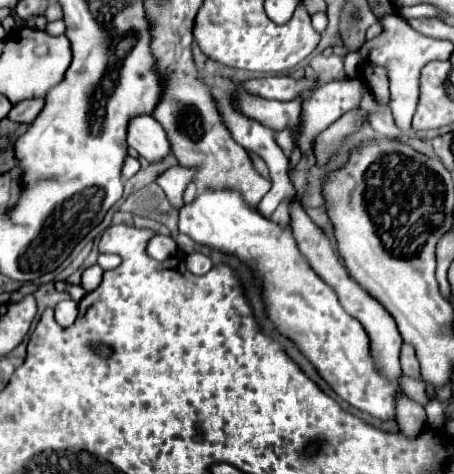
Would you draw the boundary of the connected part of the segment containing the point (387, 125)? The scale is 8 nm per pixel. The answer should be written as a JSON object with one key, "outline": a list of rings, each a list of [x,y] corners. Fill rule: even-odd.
{"outline":[[[366,86],[366,88],[362,88],[360,110],[364,110],[364,112],[366,112],[366,120],[370,122],[370,126],[372,126],[372,128],[382,136],[382,138],[400,138],[400,140],[404,140],[404,138],[400,136],[400,130],[398,130],[398,128],[396,128],[396,124],[394,124],[394,118],[392,118],[390,108],[388,108],[388,106],[384,106],[384,104],[380,104],[380,102],[376,102],[376,96],[372,96],[372,92],[368,90],[368,86]]]}

